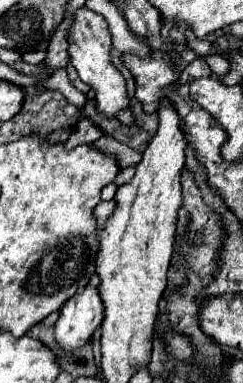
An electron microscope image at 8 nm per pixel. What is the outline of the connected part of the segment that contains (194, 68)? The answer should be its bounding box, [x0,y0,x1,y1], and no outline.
[180,58,212,84]

